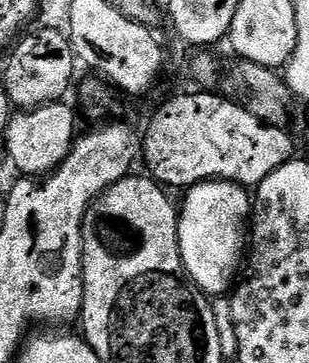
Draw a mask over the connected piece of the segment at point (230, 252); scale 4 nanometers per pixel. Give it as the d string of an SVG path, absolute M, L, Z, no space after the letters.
M218 180L195 184L188 187L184 194L185 203L180 203L179 206L177 239L185 273L202 294L228 295L234 289L235 279L242 269L243 255L247 250L245 241L247 223L251 218L250 191L235 182Z

